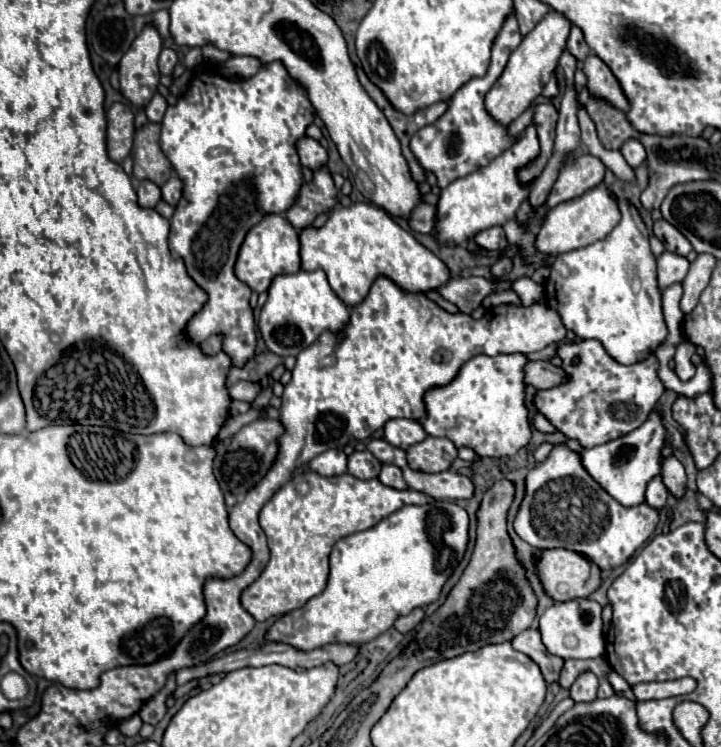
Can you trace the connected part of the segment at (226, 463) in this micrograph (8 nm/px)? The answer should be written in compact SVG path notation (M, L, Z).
M259 419L245 425L229 445L217 449L215 457L215 477L223 491L233 493L235 497L245 497L275 465L279 455L279 437L285 433L285 427L279 419Z

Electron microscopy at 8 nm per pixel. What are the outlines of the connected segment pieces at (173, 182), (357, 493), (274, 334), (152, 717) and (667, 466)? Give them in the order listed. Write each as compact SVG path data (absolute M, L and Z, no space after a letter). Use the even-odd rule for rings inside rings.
M171 177L163 187L161 187L161 193L163 193L163 199L169 203L169 205L177 205L179 199L181 199L181 193L183 193L183 181L179 177Z
M315 471L301 473L285 483L259 513L261 529L269 541L271 559L259 579L243 589L241 605L255 621L265 621L273 615L283 615L305 605L325 589L329 553L343 535L365 531L405 505L425 505L427 501L429 497L421 491L389 489L387 485L381 485L379 479L359 481L349 473L337 477L323 477Z
M299 271L291 275L277 275L271 281L269 297L261 309L257 327L269 351L281 357L297 355L309 347L323 331L339 331L349 321L349 307L331 289L325 273Z
M169 675L167 685L161 689L159 695L155 695L151 701L147 701L147 703L143 705L143 709L139 711L139 717L141 717L145 723L157 725L157 723L163 719L165 711L167 711L165 699L167 699L167 695L169 695L173 689L175 689L175 675Z
M669 457L669 459L663 459L663 483L665 487L669 489L669 493L681 501L685 491L687 491L687 475L685 475L685 467L683 463L677 459L677 457Z

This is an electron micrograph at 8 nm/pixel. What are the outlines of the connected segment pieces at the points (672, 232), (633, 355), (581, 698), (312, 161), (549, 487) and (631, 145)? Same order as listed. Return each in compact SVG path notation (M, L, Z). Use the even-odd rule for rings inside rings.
M657 219L655 225L653 225L653 233L663 241L665 249L671 251L671 253L677 253L677 255L687 255L693 247L691 243L665 219Z
M619 199L619 211L621 211L621 221L605 239L555 259L551 267L551 275L547 279L545 297L547 297L547 305L561 315L563 325L569 331L573 331L581 339L599 339L615 361L623 365L631 365L645 359L651 349L657 349L657 345L667 335L667 327L661 313L661 293L657 287L655 255L651 253L649 247L647 227L637 207L631 205L629 201Z
M583 673L577 677L573 687L569 689L571 699L575 703L591 703L597 699L597 677L593 673Z
M301 137L297 143L297 153L301 159L301 165L309 167L309 169L317 169L321 165L327 163L327 151L311 137Z
M555 445L549 457L529 471L525 479L525 497L515 515L513 527L517 535L535 549L571 549L605 571L625 565L635 551L647 543L657 521L659 513L653 507L647 503L635 507L621 505L593 481L575 451L565 445Z
M633 139L625 141L625 145L621 147L621 153L623 153L625 161L627 161L631 167L639 167L639 165L643 165L643 161L645 161L645 149L643 149L643 145L641 145L639 141L633 141Z

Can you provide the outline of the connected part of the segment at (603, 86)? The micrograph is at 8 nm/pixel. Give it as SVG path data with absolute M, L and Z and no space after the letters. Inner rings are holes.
M589 53L589 57L585 59L583 71L587 75L587 85L589 85L591 95L607 99L613 107L617 107L625 113L631 109L631 103L625 97L617 77L611 73L611 69L595 53Z

